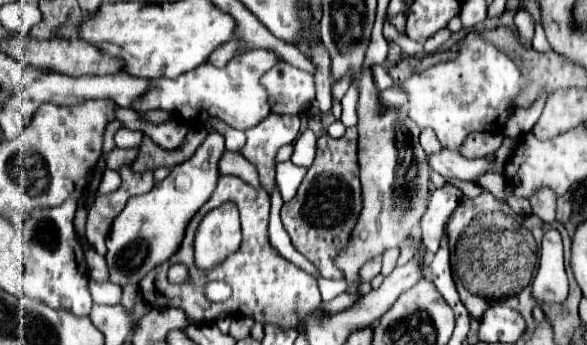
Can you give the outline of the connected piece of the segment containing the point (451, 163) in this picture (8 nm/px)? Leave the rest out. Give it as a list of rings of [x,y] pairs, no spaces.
[[[444,148],[440,152],[428,154],[428,164],[432,170],[436,170],[442,176],[456,176],[462,180],[472,180],[478,174],[488,172],[488,164],[492,158],[496,158],[496,154],[470,160],[470,158],[464,158],[460,152]]]

